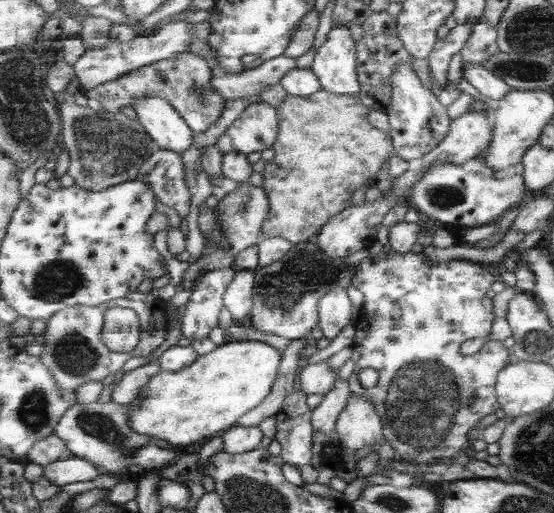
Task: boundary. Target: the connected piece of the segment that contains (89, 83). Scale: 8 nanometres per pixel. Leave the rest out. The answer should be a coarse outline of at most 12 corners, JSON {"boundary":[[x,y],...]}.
{"boundary":[[193,26],[86,49],[74,64],[86,92],[189,50]]}

